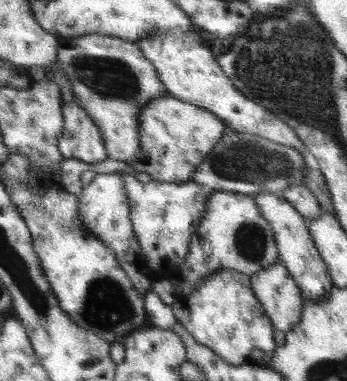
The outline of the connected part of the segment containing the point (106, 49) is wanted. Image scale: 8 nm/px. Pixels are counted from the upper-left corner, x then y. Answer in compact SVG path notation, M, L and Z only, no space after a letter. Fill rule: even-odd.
M101 34L82 35L67 41L59 39L58 45L67 49L69 45L75 47L75 61L63 61L54 63L51 68L61 69L73 92L73 100L80 105L99 128L104 139L107 157L121 161L129 161L137 155L139 151L140 137L138 132L138 119L140 111L152 99L161 98L167 94L167 88L159 80L158 71L153 64L142 54L137 47L137 43L131 40L111 37Z

